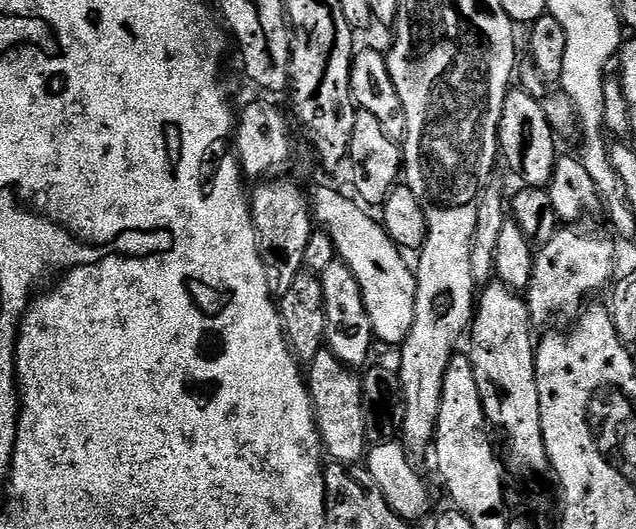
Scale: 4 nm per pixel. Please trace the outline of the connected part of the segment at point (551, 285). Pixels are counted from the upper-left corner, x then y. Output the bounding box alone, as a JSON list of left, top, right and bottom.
[527,225,617,324]

